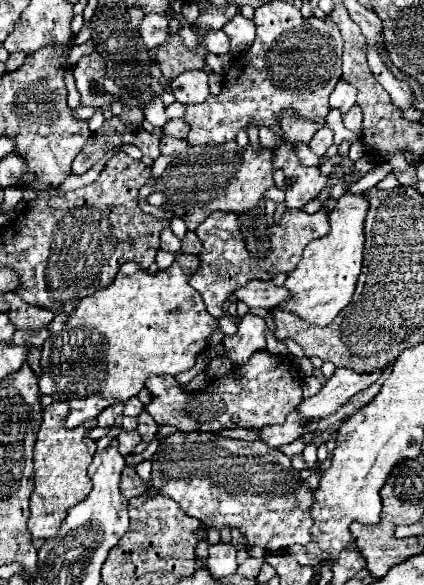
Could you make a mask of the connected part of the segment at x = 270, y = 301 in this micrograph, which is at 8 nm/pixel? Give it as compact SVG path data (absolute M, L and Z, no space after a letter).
M260 279L248 281L244 287L238 287L234 293L250 309L252 307L278 307L282 301L286 301L290 297L284 287L276 287L268 281L260 281Z

